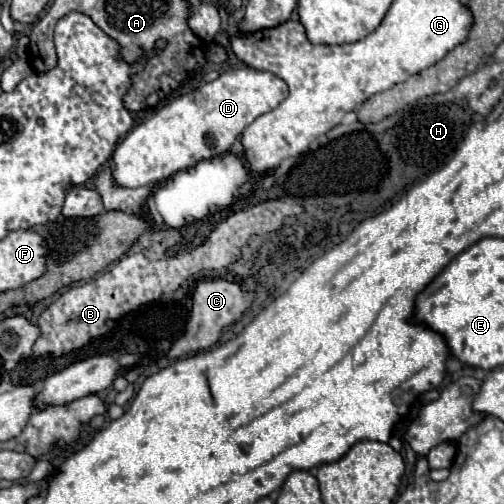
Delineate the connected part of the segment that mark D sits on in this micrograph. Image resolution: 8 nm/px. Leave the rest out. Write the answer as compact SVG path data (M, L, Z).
M247 66L227 70L217 80L205 82L171 100L149 120L135 126L113 152L113 178L125 188L153 186L179 170L187 170L201 160L223 154L255 118L277 108L287 94L289 88L273 72Z

